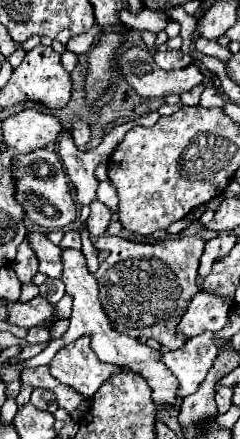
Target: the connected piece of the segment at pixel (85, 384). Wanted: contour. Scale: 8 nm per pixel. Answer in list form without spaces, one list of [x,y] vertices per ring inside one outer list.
[[[82,335],[82,339],[64,345],[50,361],[50,375],[78,391],[84,399],[90,399],[118,369],[120,367],[98,361],[90,347],[90,335]]]

